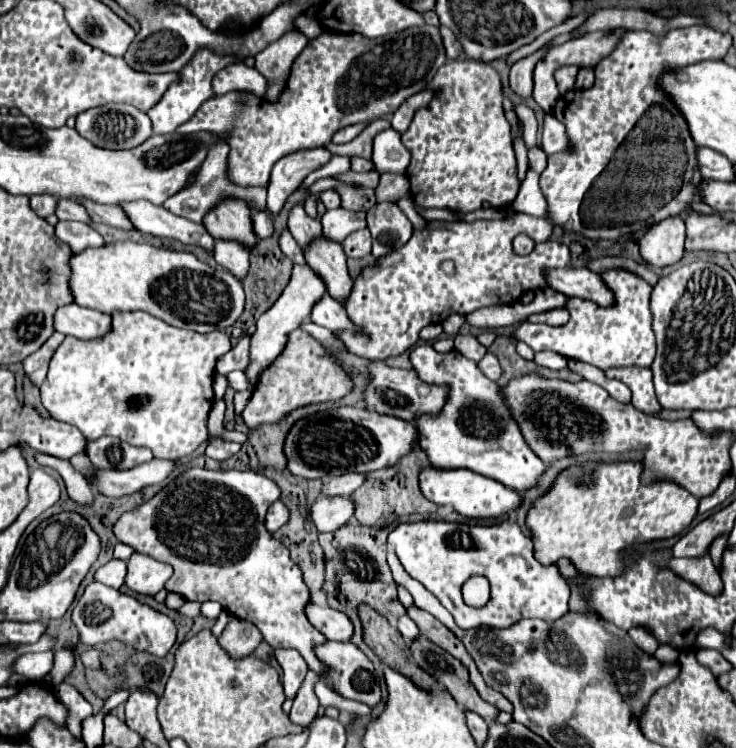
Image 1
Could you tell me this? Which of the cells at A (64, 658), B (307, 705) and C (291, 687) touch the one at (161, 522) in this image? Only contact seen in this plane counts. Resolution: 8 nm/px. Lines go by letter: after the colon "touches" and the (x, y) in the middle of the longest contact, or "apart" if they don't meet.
A: apart
B: touches (314, 671)
C: touches (296, 652)

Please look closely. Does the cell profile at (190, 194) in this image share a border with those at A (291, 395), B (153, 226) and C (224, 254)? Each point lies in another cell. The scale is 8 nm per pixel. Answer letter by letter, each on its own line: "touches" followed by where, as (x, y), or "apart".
A: apart
B: touches (180, 215)
C: apart

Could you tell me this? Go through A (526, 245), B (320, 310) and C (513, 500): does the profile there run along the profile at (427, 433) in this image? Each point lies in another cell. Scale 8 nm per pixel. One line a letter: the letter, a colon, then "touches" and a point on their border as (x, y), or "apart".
A: apart
B: apart
C: touches (477, 473)

